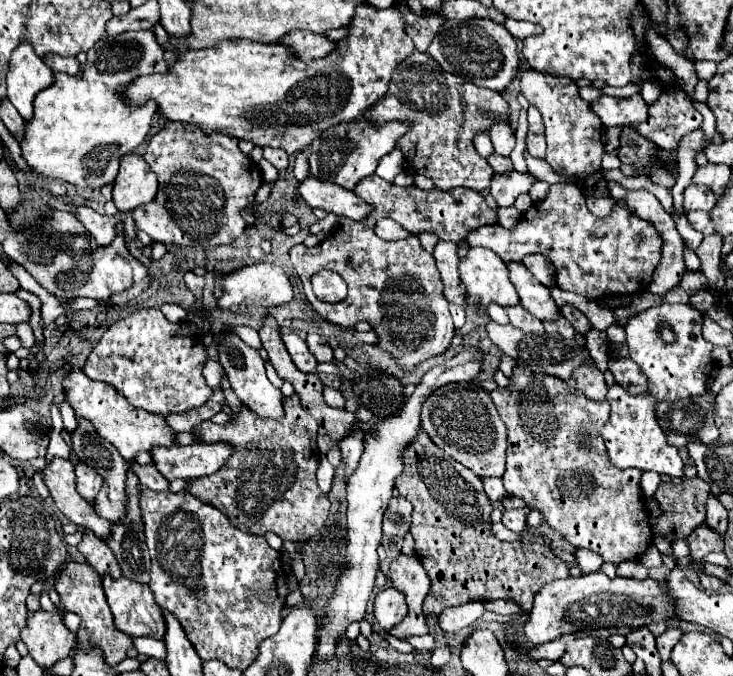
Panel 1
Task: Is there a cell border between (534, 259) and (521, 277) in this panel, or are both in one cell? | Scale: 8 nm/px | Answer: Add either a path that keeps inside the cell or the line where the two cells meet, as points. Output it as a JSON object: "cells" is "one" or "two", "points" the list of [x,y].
{"cells":"two","points":[[523,261],[529,272],[543,286],[550,289]]}

